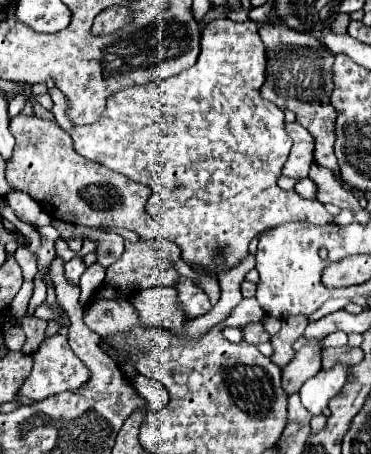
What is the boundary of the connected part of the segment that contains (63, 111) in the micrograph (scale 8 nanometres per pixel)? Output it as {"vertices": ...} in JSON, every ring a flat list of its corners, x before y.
{"vertices":[[49,88,47,94,49,94,51,100,53,100,53,114,55,114,55,118,57,118,57,124,59,124,63,130,73,128,73,122,69,122,69,118,67,118,67,102,65,102,63,94,61,94,57,88]]}

